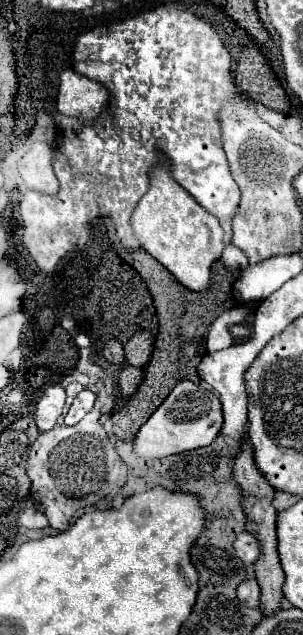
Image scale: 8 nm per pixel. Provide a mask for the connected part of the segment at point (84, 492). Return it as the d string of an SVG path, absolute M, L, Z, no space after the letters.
M102 380L96 382L96 404L94 408L74 426L66 426L64 418L48 432L42 432L28 452L26 472L32 480L32 498L44 506L50 526L66 530L68 520L78 508L94 506L102 496L120 490L126 482L126 464L116 454L114 444L108 440L104 422L112 414L114 394L106 392Z

